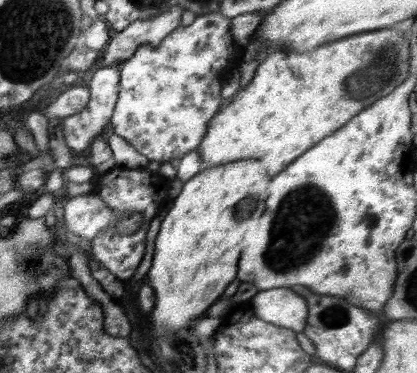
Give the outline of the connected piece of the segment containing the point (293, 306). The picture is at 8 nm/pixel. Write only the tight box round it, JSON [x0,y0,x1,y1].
[248,287,309,333]

